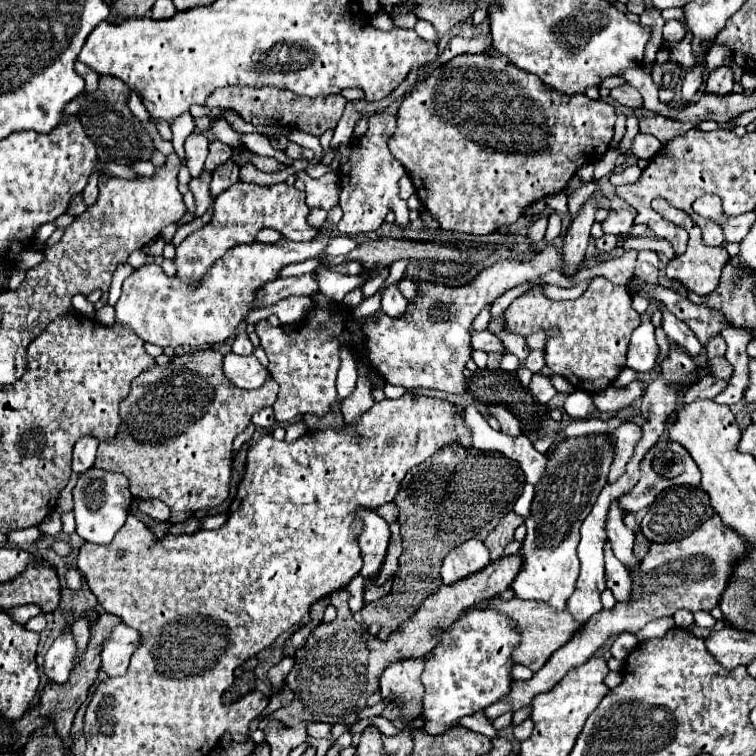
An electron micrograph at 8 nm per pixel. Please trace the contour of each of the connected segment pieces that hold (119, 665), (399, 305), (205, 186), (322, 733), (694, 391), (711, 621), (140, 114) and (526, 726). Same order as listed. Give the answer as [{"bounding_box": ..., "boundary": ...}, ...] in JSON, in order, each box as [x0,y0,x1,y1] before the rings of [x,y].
[{"bounding_box":[101,623,139,677],"boundary":[[[123,623],[113,627],[101,649],[101,671],[109,677],[119,677],[127,671],[129,659],[139,645],[139,633]]]},{"bounding_box":[381,283,407,317],"boundary":[[[395,283],[381,289],[381,309],[391,317],[401,317],[403,309],[407,307],[407,299],[401,295]]]},{"bounding_box":[189,171,211,217],"boundary":[[[203,171],[199,177],[191,179],[189,181],[189,191],[193,193],[195,197],[195,203],[197,203],[197,217],[201,217],[205,211],[209,211],[211,207],[211,189],[209,189],[209,183],[211,183],[211,171]]]},{"bounding_box":[307,723,329,737],"boundary":[[[307,723],[307,735],[309,737],[329,737],[329,725],[327,723]]]},{"bounding_box":[683,377,725,403],"boundary":[[[703,377],[701,381],[697,381],[697,383],[693,383],[687,391],[685,391],[685,399],[683,399],[683,403],[691,403],[693,399],[713,399],[721,389],[725,389],[725,379],[717,379],[717,377]]]},{"bounding_box":[693,611,716,630],"boundary":[[[697,611],[693,613],[695,623],[704,629],[711,630],[715,624],[716,620],[711,616],[711,614],[707,611]]]},{"bounding_box":[127,93,149,121],"boundary":[[[129,93],[129,97],[127,97],[127,105],[129,105],[129,109],[131,109],[131,113],[137,117],[137,119],[141,119],[141,121],[147,121],[149,119],[149,115],[147,115],[147,109],[143,107],[143,103],[139,101],[139,97],[135,95],[135,93]]]},{"bounding_box":[513,719,533,741],"boundary":[[[525,719],[521,725],[513,727],[513,735],[515,735],[515,739],[519,739],[519,741],[525,741],[525,739],[531,735],[531,731],[533,731],[533,721],[531,721],[531,719]]]}]

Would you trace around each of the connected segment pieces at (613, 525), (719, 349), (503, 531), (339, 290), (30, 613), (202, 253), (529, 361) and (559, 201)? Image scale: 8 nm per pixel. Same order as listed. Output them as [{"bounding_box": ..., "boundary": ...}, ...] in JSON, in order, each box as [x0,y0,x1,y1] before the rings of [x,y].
[{"bounding_box":[605,503,637,573],"boundary":[[[613,503],[609,507],[609,513],[607,513],[607,525],[605,525],[605,531],[607,531],[607,539],[613,547],[613,553],[615,557],[627,565],[627,569],[631,573],[635,573],[637,569],[637,561],[633,557],[633,541],[635,541],[635,533],[631,529],[627,529],[623,525],[623,511],[617,503]]]},{"bounding_box":[705,335,727,361],"boundary":[[[717,335],[717,339],[709,339],[709,343],[705,345],[705,349],[707,349],[707,359],[709,359],[709,361],[713,361],[715,357],[723,357],[723,355],[725,355],[727,345],[725,345],[723,337],[721,337],[721,335]]]},{"bounding_box":[485,511,521,561],"boundary":[[[511,511],[511,513],[507,513],[507,515],[497,523],[497,527],[487,535],[485,545],[487,545],[487,549],[491,551],[491,559],[493,559],[493,561],[499,559],[499,557],[503,555],[505,547],[515,539],[515,529],[517,529],[519,525],[521,525],[521,517],[519,517],[515,511]]]},{"bounding_box":[315,265,361,301],"boundary":[[[323,265],[315,269],[315,281],[319,283],[319,291],[335,301],[343,301],[343,297],[353,291],[357,285],[361,285],[361,275],[357,277],[347,277],[341,273],[335,273]]]},{"bounding_box":[5,605,41,625],"boundary":[[[23,605],[23,607],[13,607],[13,609],[5,609],[5,613],[19,625],[25,625],[31,617],[39,615],[41,609],[37,605]]]},{"bounding_box":[175,181,319,281],"boundary":[[[237,181],[215,197],[215,213],[211,221],[201,229],[197,229],[195,233],[191,233],[177,247],[175,255],[177,275],[183,277],[183,281],[199,281],[199,277],[203,277],[203,271],[207,271],[231,247],[241,243],[253,243],[257,231],[263,227],[271,227],[291,241],[311,241],[317,237],[319,229],[307,225],[307,215],[309,207],[305,203],[305,193],[297,191],[293,185],[287,183],[255,185]]]},{"bounding_box":[524,350,545,372],"boundary":[[[531,350],[529,357],[525,360],[524,366],[531,372],[541,371],[545,365],[544,352],[542,350]]]},{"bounding_box":[547,191,567,213],"boundary":[[[559,191],[559,193],[553,193],[547,197],[547,207],[557,211],[557,213],[565,213],[567,211],[567,195],[565,191]]]}]

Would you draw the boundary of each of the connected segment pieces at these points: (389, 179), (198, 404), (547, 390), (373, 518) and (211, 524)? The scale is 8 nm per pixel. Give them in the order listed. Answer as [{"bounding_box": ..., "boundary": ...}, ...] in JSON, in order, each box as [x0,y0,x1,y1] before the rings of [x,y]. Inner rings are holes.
[{"bounding_box":[337,113,409,235],"boundary":[[[375,113],[369,117],[367,133],[351,143],[349,161],[339,169],[341,175],[341,199],[339,205],[343,209],[343,219],[337,225],[337,231],[343,235],[367,235],[377,231],[379,225],[385,221],[389,211],[395,211],[395,223],[399,229],[409,225],[409,207],[407,201],[399,197],[398,182],[406,170],[403,165],[391,155],[387,141],[395,133],[397,123],[395,117],[389,113]]]},{"bounding_box":[94,349,279,521],"boundary":[[[197,349],[189,355],[173,357],[167,365],[155,365],[131,381],[129,395],[119,405],[121,425],[117,435],[99,443],[94,466],[123,473],[131,483],[135,499],[161,499],[171,509],[171,521],[189,519],[203,507],[219,507],[229,497],[233,439],[243,433],[255,411],[275,403],[279,385],[269,377],[257,391],[235,389],[223,377],[223,355],[213,349]]]},{"bounding_box":[531,373,557,405],"boundary":[[[535,373],[533,375],[533,381],[531,381],[531,393],[535,395],[535,399],[541,403],[541,405],[545,405],[557,391],[553,389],[553,385],[549,383],[549,377],[545,377],[545,375],[541,375],[541,373]]]},{"bounding_box":[359,509,389,577],"boundary":[[[361,509],[359,519],[363,523],[363,531],[359,535],[359,547],[363,553],[363,577],[371,577],[379,571],[385,559],[387,543],[389,543],[389,525],[377,513]]]},{"bounding_box":[201,513,229,529],"boundary":[[[229,513],[209,515],[209,517],[205,517],[205,519],[203,519],[201,527],[205,527],[205,529],[219,529],[219,527],[223,527],[223,525],[227,523],[227,519],[229,519]]]}]

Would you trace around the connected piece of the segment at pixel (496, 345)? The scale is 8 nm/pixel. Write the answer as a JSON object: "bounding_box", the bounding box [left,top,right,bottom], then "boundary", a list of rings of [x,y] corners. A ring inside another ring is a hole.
{"bounding_box":[471,331,505,355],"boundary":[[[471,331],[471,345],[473,345],[475,349],[485,351],[485,353],[497,353],[497,355],[505,355],[503,341],[501,341],[497,335],[489,333],[489,331],[479,331],[479,333]]]}

